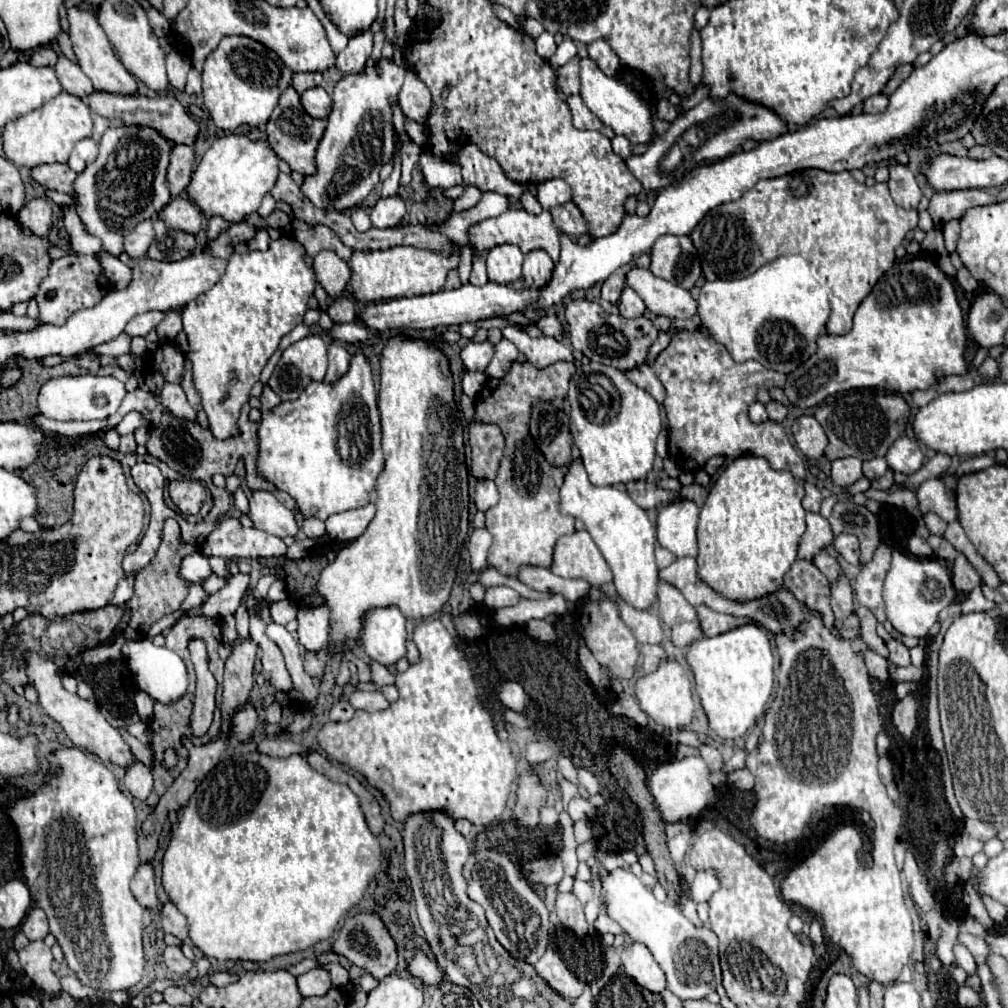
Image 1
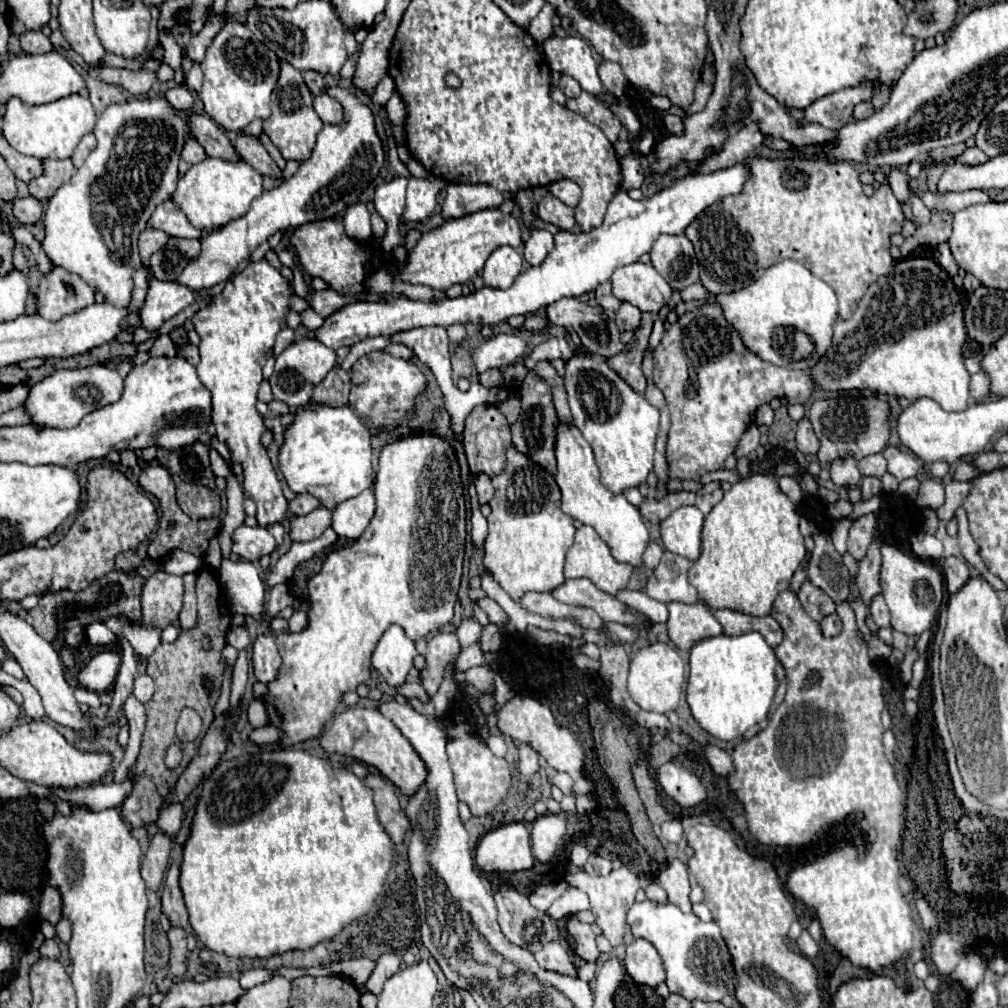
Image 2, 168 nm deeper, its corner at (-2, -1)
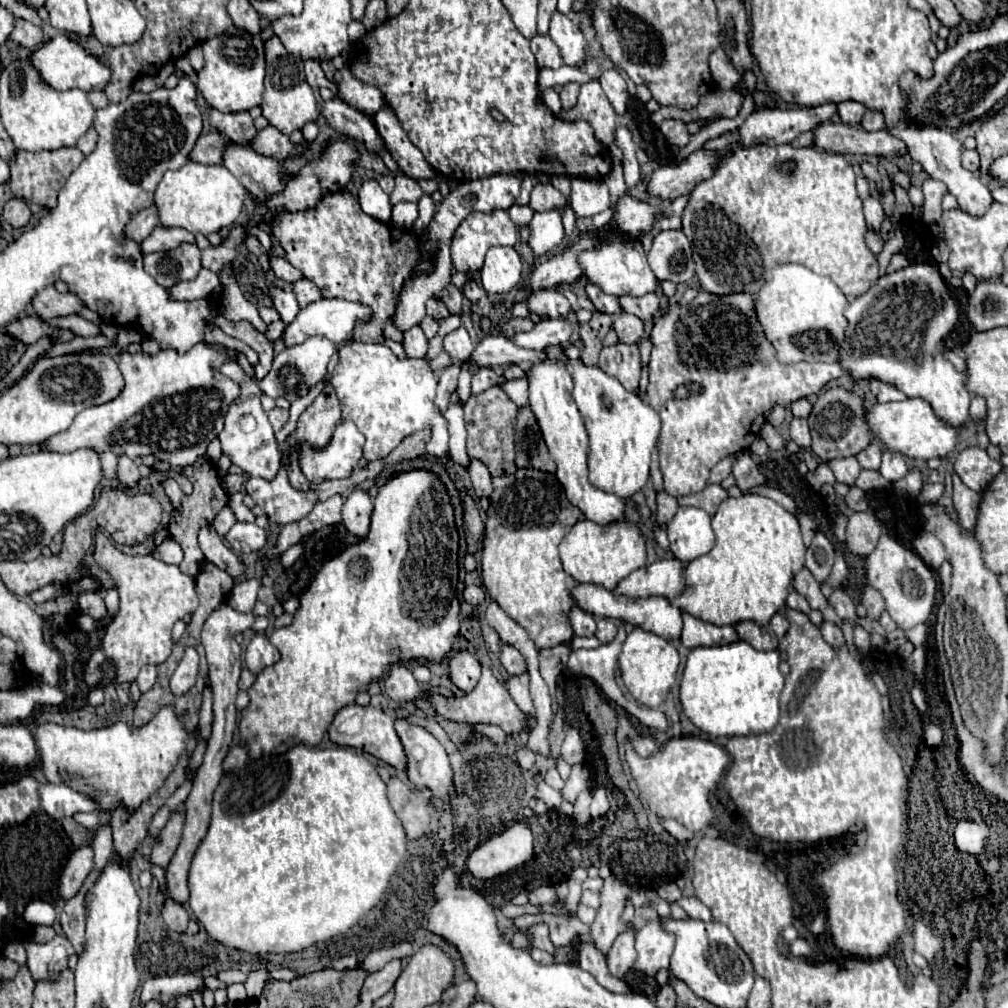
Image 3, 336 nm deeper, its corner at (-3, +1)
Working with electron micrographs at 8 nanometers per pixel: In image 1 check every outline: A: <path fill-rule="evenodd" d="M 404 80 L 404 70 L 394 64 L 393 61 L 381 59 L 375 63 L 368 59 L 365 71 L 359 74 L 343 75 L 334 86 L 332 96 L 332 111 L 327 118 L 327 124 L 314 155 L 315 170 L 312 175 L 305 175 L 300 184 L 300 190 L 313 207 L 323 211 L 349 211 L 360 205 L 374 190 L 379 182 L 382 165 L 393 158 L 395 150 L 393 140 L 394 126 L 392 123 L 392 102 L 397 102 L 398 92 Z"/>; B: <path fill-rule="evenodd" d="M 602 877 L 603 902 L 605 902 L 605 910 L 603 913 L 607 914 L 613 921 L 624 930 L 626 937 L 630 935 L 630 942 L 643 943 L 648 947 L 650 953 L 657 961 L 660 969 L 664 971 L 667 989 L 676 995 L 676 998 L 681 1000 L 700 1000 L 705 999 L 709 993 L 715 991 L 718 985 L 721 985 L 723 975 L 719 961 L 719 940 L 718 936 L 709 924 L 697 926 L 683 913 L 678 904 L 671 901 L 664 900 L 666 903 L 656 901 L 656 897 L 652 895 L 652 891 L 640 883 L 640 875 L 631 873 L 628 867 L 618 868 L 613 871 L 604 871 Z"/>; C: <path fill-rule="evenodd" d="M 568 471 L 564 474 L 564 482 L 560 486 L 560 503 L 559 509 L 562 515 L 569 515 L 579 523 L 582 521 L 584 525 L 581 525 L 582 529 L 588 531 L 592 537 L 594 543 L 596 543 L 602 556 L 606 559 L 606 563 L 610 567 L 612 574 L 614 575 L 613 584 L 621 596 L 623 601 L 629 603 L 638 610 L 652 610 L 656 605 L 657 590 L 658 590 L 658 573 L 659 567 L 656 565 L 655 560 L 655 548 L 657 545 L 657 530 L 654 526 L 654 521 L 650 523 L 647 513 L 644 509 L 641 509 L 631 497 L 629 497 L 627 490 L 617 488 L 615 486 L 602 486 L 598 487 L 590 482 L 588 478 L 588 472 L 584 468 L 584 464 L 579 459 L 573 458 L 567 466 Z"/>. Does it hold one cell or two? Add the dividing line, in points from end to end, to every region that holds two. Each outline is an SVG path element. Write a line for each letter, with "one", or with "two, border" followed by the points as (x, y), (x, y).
A: one
B: one
C: one

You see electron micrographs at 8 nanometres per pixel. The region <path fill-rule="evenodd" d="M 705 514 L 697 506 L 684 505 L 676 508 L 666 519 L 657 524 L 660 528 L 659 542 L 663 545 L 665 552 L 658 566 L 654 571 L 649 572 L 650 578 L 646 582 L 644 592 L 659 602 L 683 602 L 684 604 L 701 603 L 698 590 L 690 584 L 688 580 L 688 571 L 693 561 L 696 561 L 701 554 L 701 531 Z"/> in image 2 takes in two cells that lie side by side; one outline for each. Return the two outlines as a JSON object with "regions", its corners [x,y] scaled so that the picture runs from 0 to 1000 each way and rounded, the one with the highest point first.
{"regions":[[[[679,501],[671,504],[661,515],[652,520],[652,524],[655,524],[655,532],[657,532],[654,538],[658,541],[658,545],[679,552],[682,556],[690,557],[695,550],[695,527],[698,514],[699,510],[696,510],[691,502]]],[[[660,547],[649,566],[644,567],[639,587],[654,597],[695,598],[692,585],[685,579],[683,566],[688,557],[679,552]]]]}

